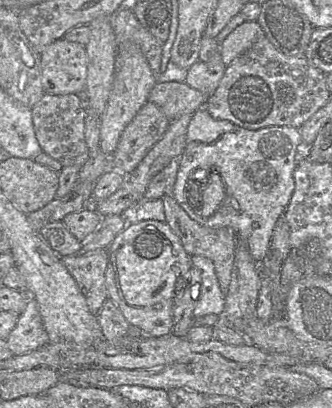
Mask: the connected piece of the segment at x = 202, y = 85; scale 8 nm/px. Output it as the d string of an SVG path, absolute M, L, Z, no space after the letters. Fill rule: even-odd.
M220 51L217 61L197 61L187 69L185 83L208 96L211 96L219 85L227 66L222 62Z

